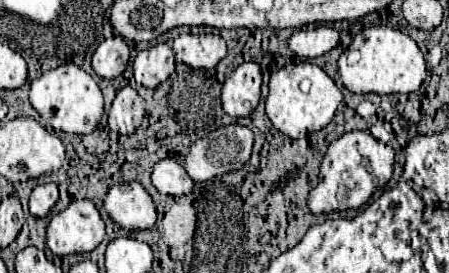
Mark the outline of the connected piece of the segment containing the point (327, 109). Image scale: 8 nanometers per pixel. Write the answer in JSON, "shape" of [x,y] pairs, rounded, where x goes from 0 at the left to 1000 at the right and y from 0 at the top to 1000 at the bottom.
{"shape":[[[644,231],[599,289],[599,348],[590,363],[590,407],[612,473],[630,495],[661,509],[675,487],[697,487],[742,436],[764,348],[746,297],[706,238],[693,231]]]}

